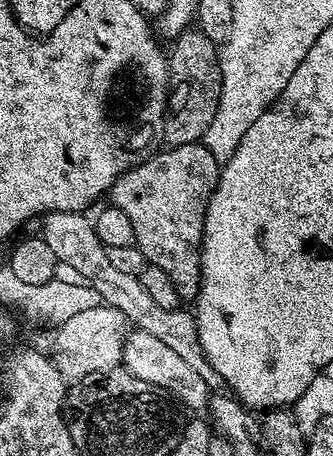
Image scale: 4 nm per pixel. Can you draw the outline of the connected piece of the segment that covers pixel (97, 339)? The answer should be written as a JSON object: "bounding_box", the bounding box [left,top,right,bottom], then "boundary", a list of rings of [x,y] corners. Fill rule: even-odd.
{"bounding_box":[55,304,127,382],"boundary":[[[107,304],[95,306],[95,310],[86,310],[67,318],[67,322],[56,325],[57,356],[55,363],[59,374],[66,382],[76,382],[95,374],[99,370],[118,367],[125,354],[127,321],[125,316]]]}

